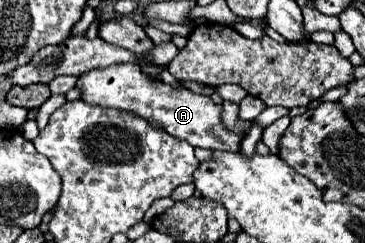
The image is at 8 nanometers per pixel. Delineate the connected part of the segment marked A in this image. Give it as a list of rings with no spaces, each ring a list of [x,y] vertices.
[[[137,62],[113,64],[107,68],[95,68],[91,72],[85,72],[77,78],[75,88],[79,88],[81,100],[87,104],[131,112],[155,126],[161,126],[171,136],[187,140],[193,146],[209,150],[239,150],[241,136],[223,126],[221,104],[215,104],[209,96],[173,88],[161,80],[151,80],[149,76],[143,76]]]

